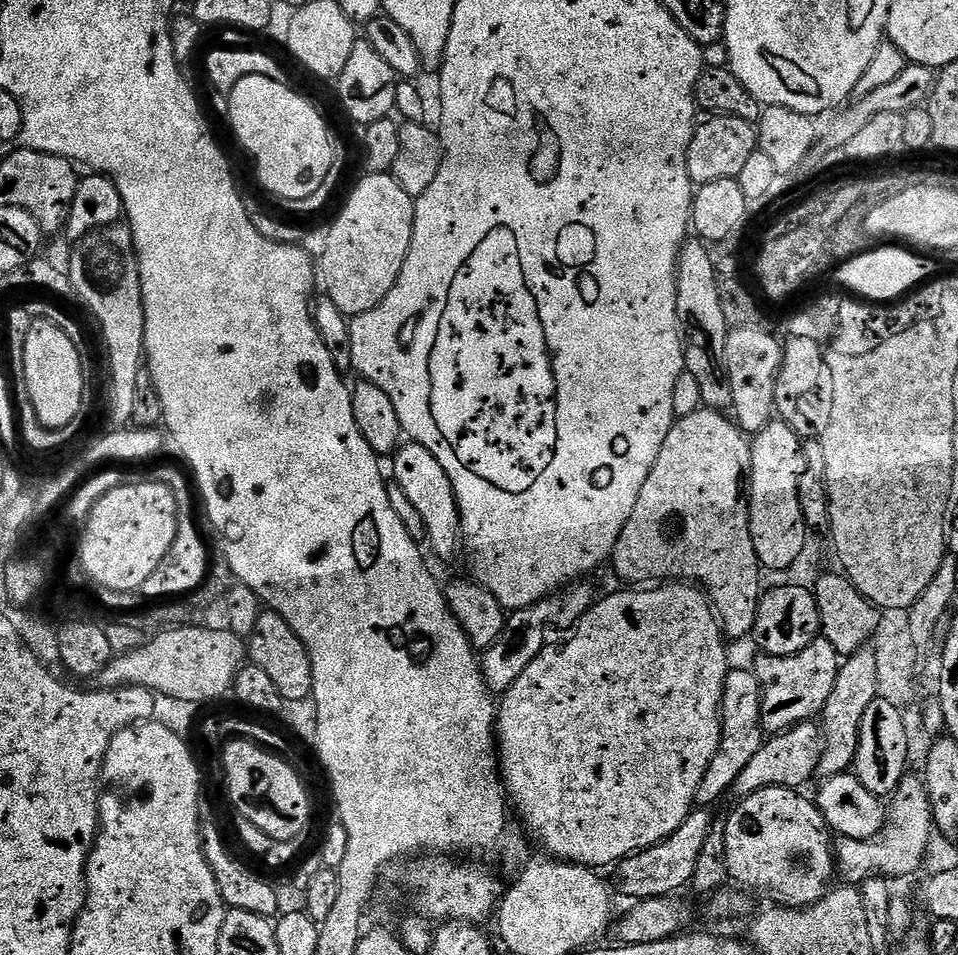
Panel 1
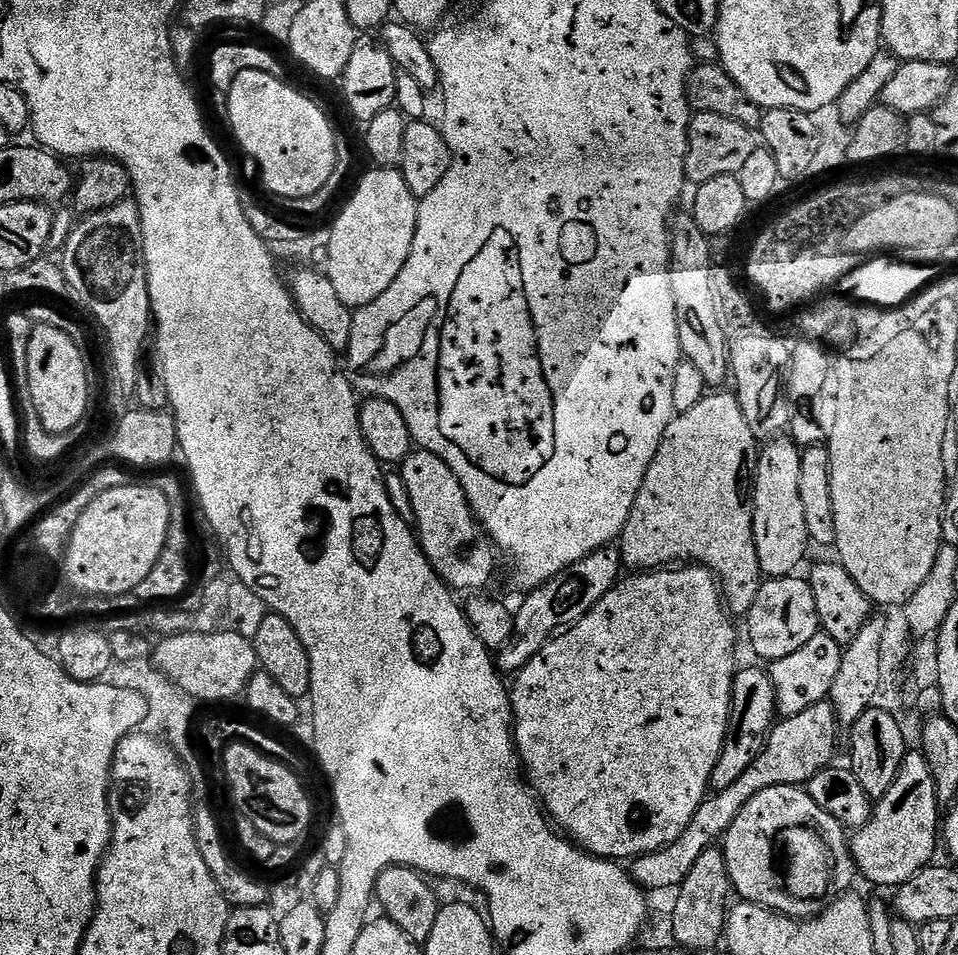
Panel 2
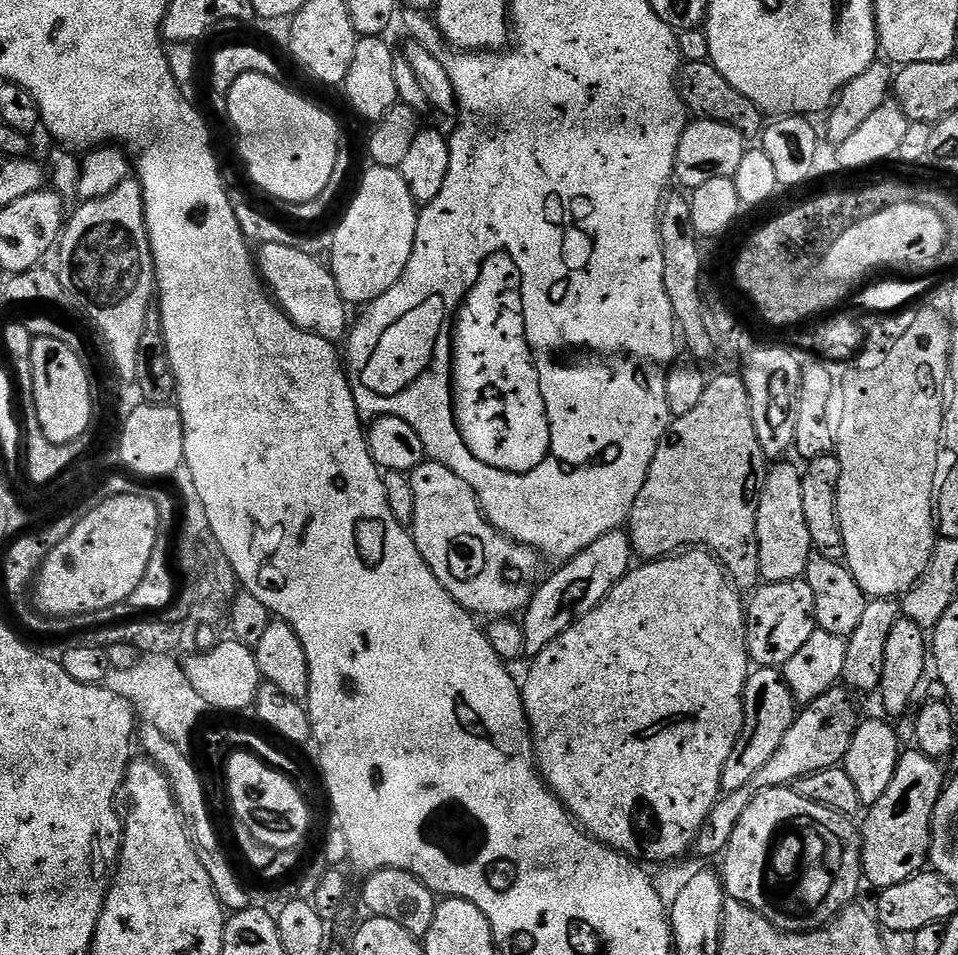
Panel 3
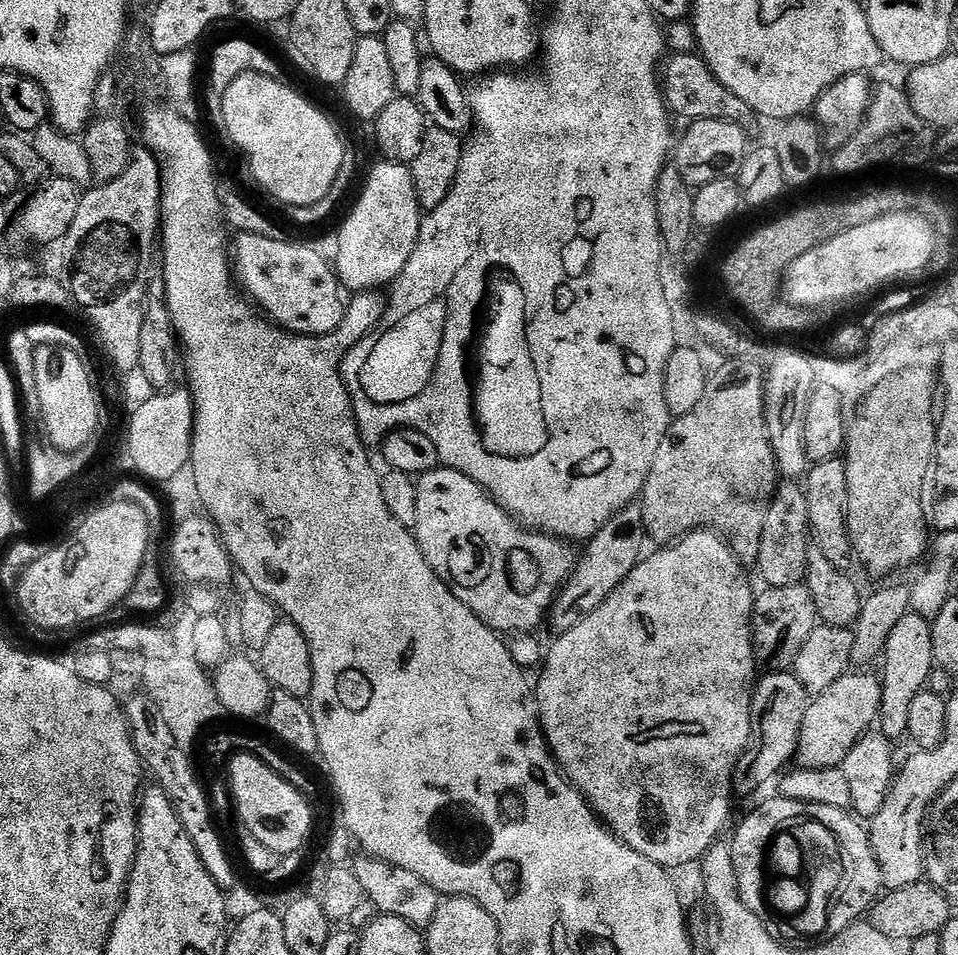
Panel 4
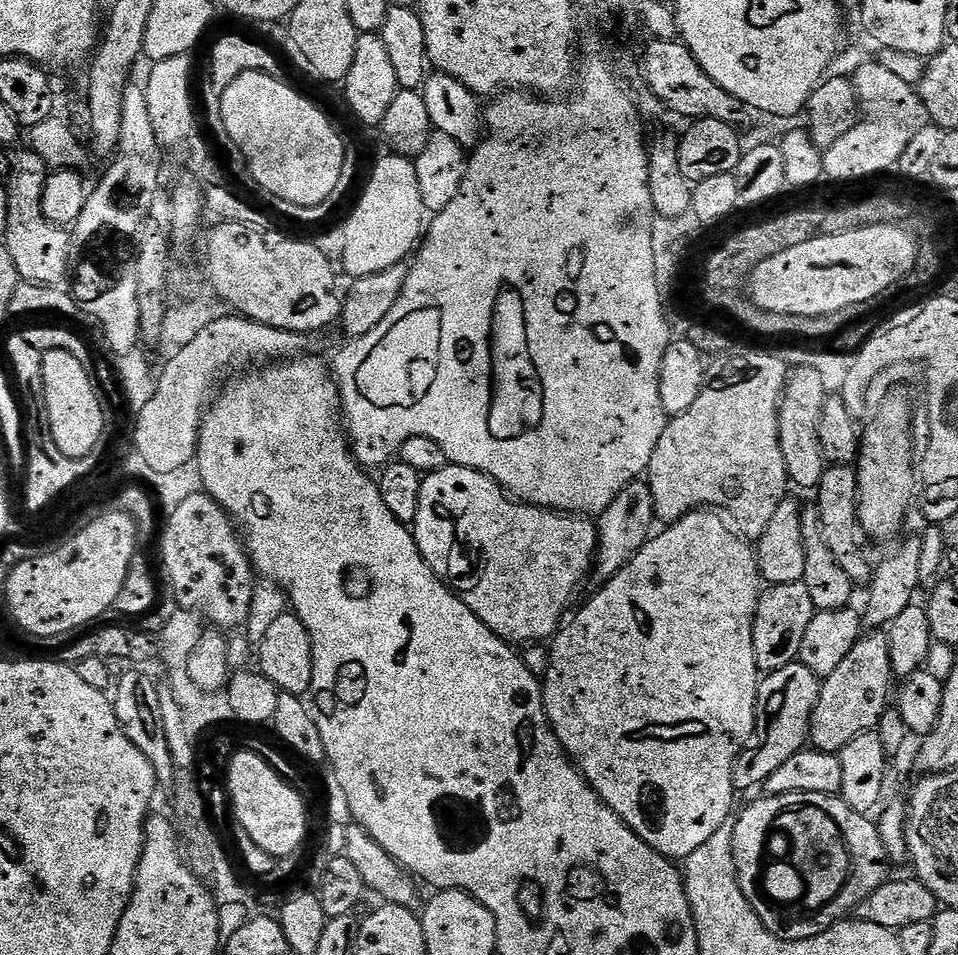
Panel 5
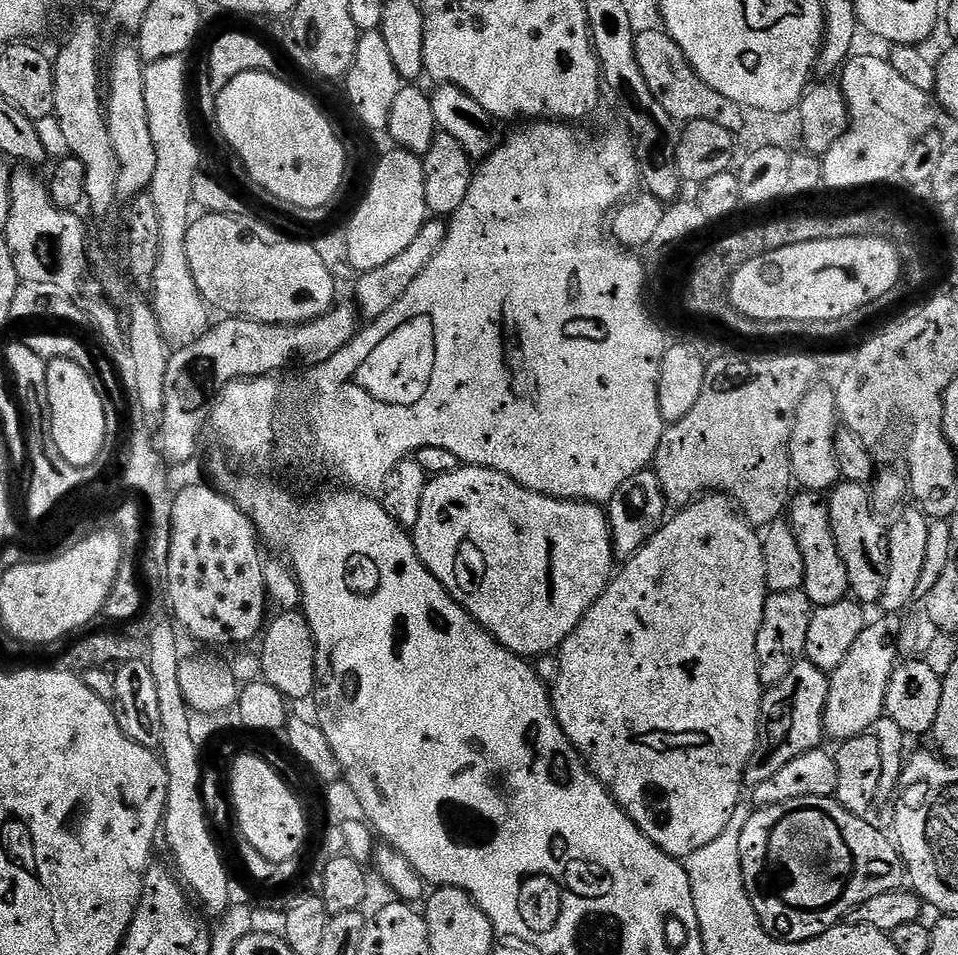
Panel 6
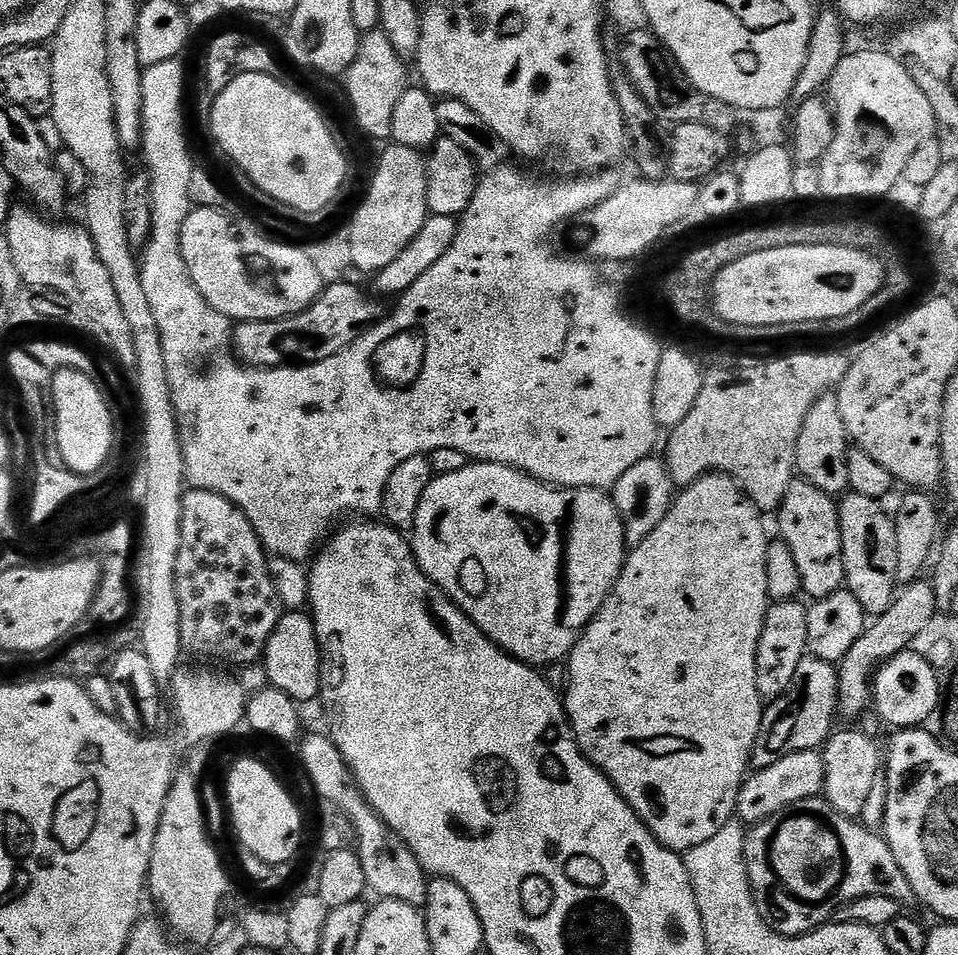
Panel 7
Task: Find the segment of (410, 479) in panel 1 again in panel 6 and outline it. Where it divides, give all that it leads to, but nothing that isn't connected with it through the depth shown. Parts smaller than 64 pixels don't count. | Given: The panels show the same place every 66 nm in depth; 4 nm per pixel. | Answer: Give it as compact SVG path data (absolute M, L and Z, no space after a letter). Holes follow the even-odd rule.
M461 466L452 472L447 472L441 476L434 476L429 479L426 486L426 494L422 494L422 515L418 517L418 526L414 530L414 539L416 542L416 549L422 558L424 565L432 571L434 578L438 578L438 582L442 582L442 586L459 602L462 607L471 614L475 620L482 625L482 627L489 632L495 640L502 646L506 646L516 656L523 656L525 658L539 658L552 653L555 653L562 646L562 642L566 642L566 638L570 638L570 634L578 626L578 622L582 622L584 615L590 610L590 606L594 606L594 602L598 602L598 598L606 590L606 586L611 582L614 575L614 567L617 563L616 553L612 551L612 531L608 525L608 513L599 504L592 504L588 500L562 500L558 496L547 496L541 492L535 492L529 488L523 488L518 482L511 480L506 474L502 474L493 468L482 468L479 466Z

